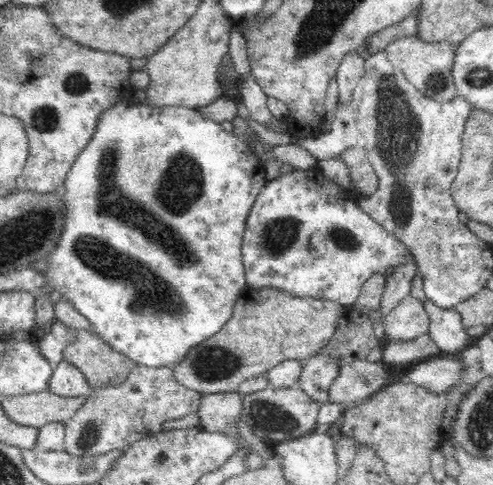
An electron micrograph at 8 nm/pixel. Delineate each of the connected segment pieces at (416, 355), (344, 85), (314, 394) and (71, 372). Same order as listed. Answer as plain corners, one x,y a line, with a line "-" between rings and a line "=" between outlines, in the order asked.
429,333
422,334
414,340
406,340
406,342
383,341
381,346
383,350
382,362
400,365
427,360
441,351
=
356,50
348,52
336,72
336,82
339,88
339,104
346,104
352,100
352,94
358,84
358,80
362,78
365,70
365,58
360,56
=
318,352
303,364
298,384
312,400
326,404
329,401
328,390
338,378
338,374
340,365
336,363
336,359
=
63,359
53,369
47,390
58,396
78,396
85,398
92,392
82,371

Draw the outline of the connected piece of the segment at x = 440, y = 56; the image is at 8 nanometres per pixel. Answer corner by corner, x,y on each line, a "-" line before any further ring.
417,35
406,36
400,40
394,40
386,47
386,54
390,64
397,70
402,71
408,82
415,86
424,96
438,102
450,102
458,96
454,84
452,66
454,66
455,49
452,43
445,40
438,42
424,42

